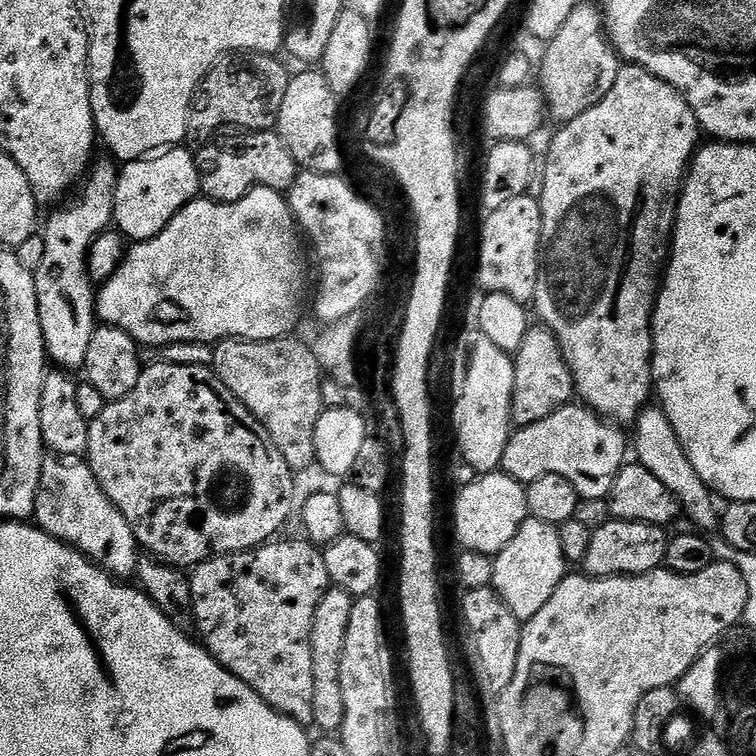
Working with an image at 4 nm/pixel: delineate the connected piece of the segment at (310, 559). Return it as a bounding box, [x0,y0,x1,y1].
[190,539,330,726]

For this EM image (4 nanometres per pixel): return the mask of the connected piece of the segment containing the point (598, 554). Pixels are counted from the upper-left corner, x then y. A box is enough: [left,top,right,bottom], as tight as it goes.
[582,520,669,578]

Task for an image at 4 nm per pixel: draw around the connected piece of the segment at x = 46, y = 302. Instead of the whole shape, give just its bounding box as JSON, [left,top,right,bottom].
[34,163,118,374]

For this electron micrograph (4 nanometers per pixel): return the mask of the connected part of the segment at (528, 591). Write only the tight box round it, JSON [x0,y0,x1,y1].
[492,518,570,622]

